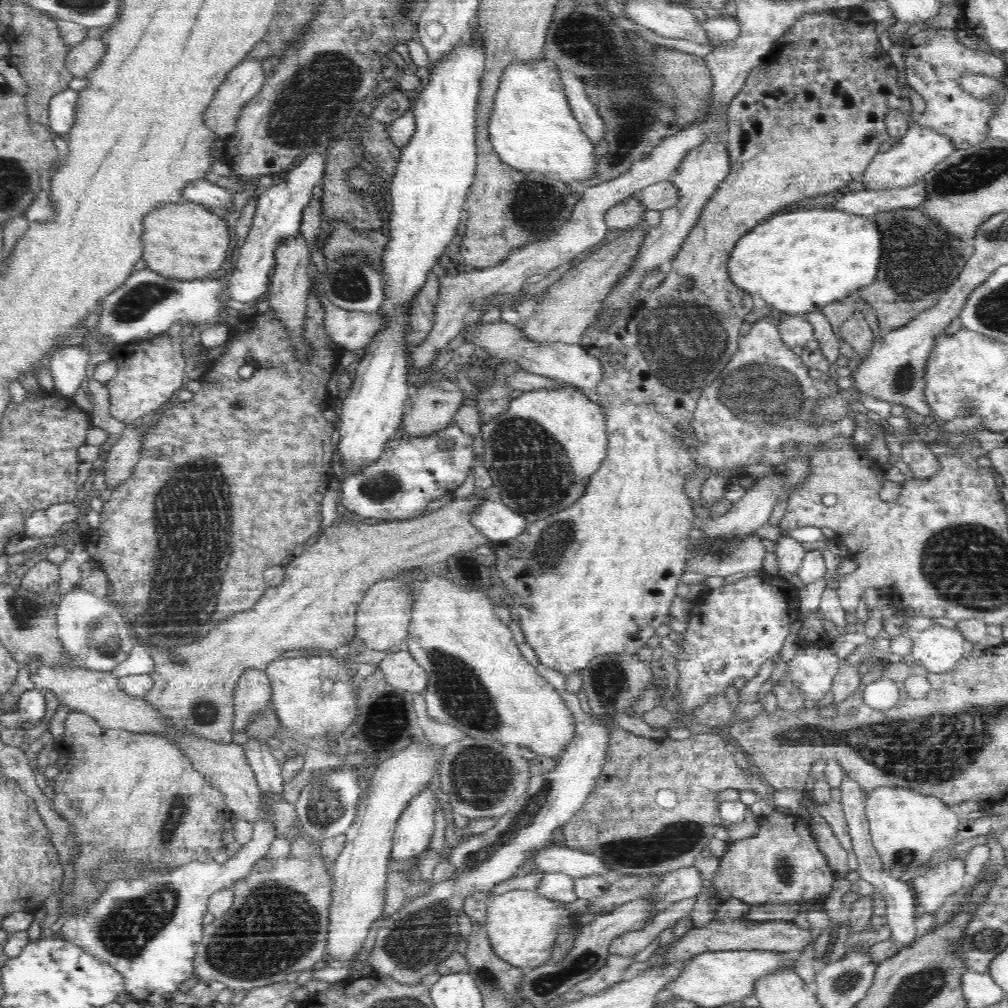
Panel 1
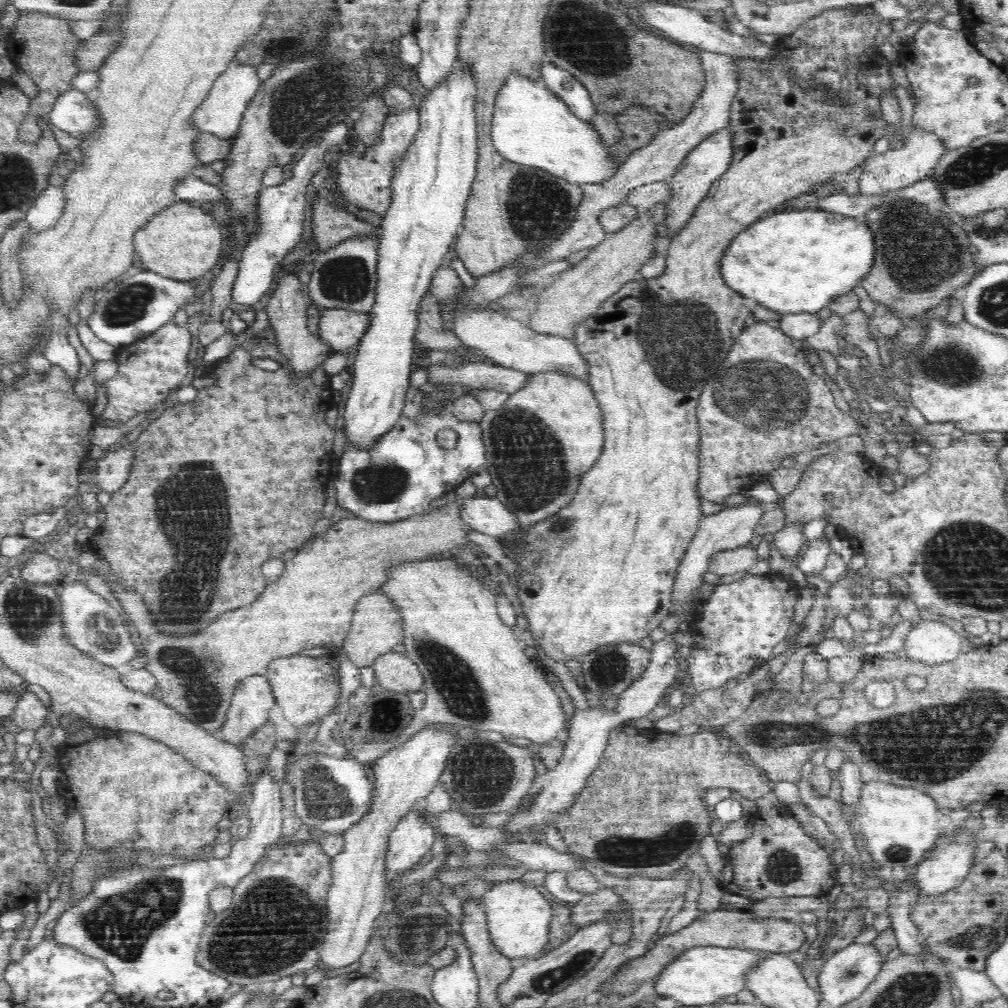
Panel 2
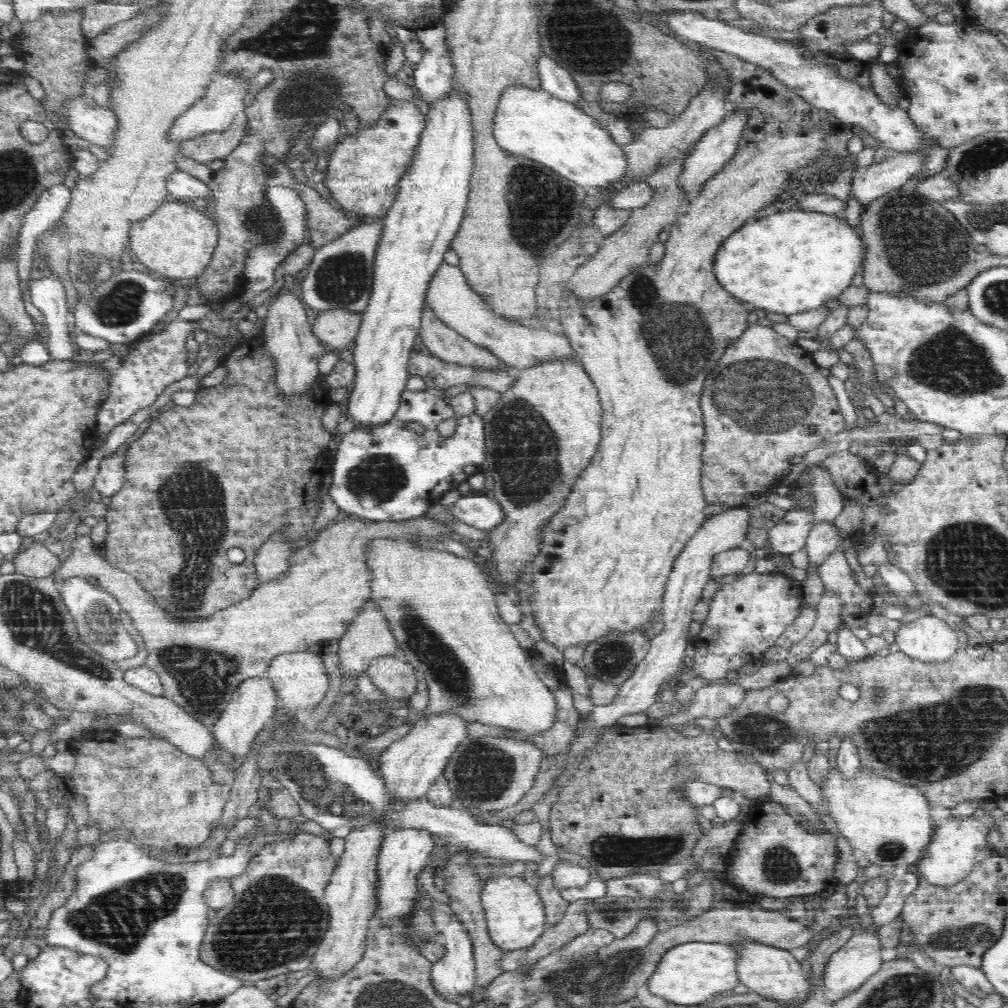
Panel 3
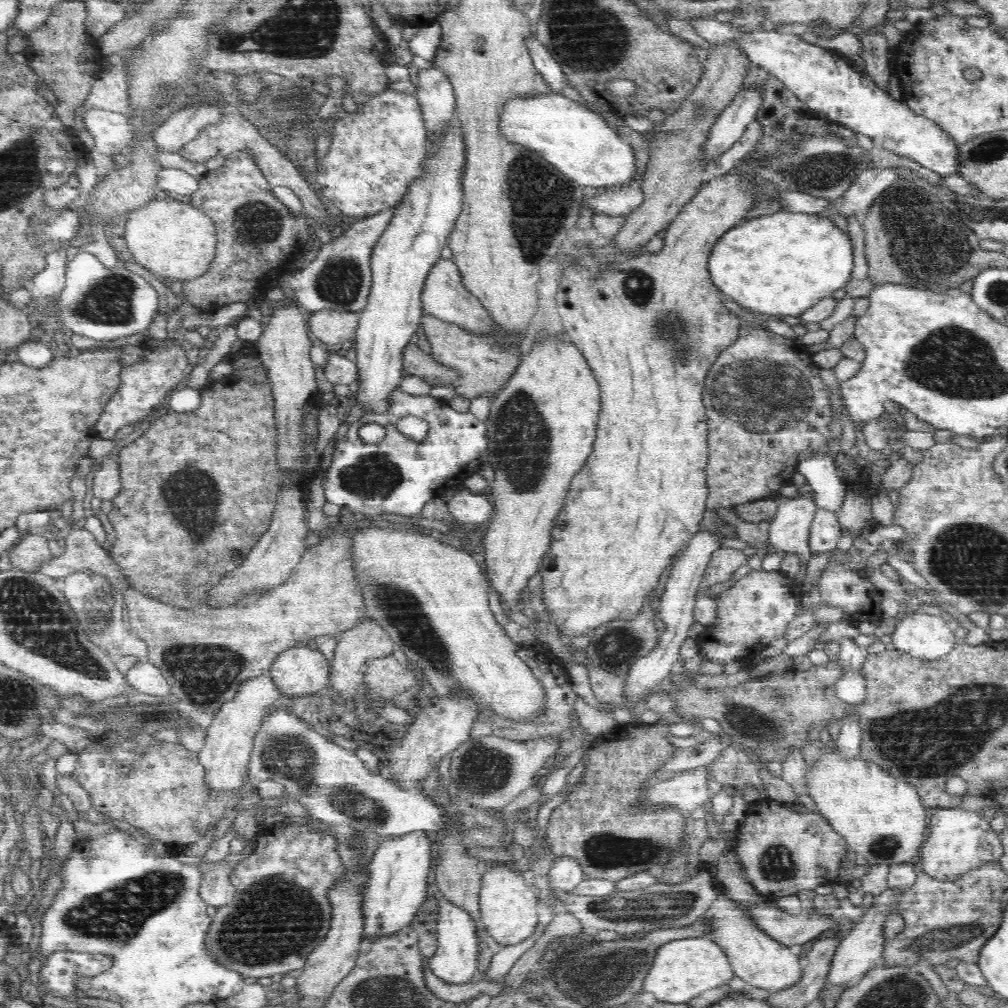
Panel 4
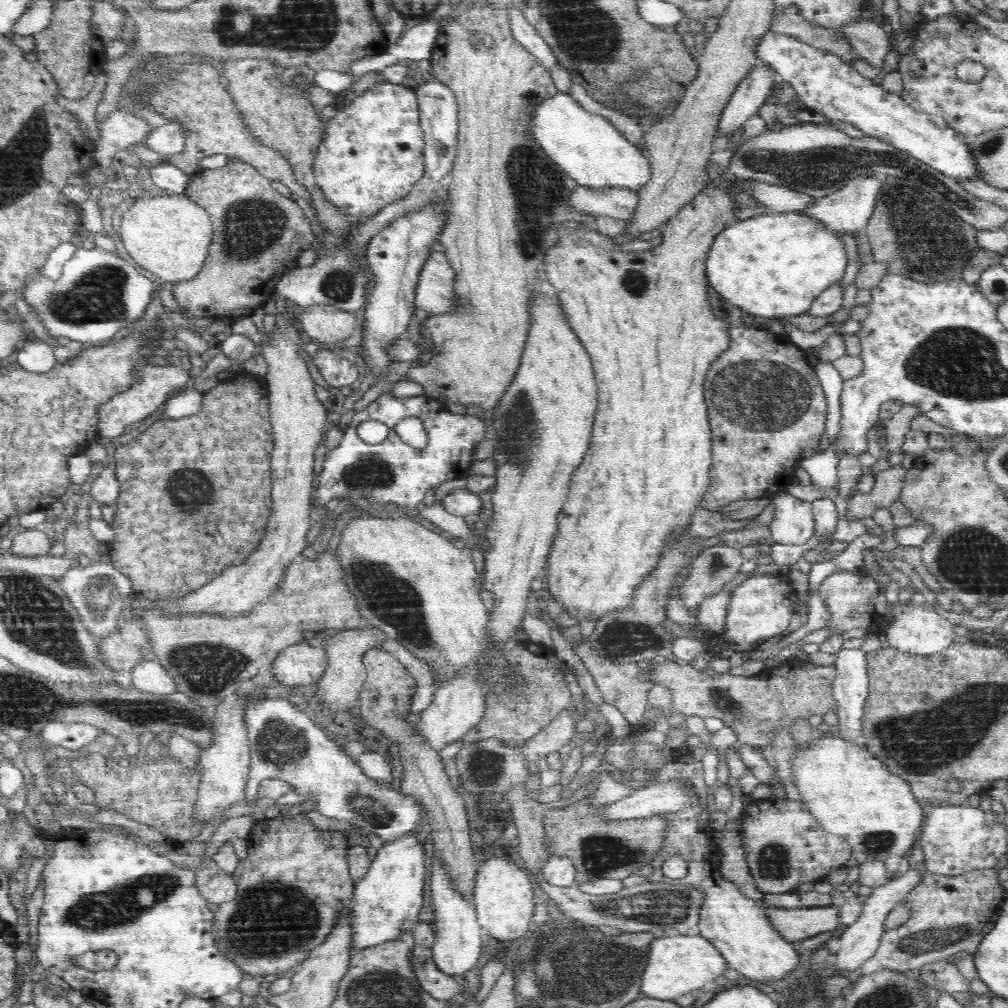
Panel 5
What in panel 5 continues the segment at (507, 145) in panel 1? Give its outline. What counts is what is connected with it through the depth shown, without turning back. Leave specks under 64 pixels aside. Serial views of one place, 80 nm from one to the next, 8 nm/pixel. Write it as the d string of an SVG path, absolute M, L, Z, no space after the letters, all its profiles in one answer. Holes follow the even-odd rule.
M558 91L535 108L531 122L532 141L548 159L582 187L602 189L622 186L638 192L651 179L651 164L601 115L586 111L570 94Z

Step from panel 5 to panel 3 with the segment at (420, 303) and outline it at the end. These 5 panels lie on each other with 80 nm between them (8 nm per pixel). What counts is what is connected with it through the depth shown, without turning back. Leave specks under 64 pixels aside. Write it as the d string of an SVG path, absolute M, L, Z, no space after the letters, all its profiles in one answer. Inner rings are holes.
M443 263L436 270L426 290L425 306L430 307L442 322L460 336L467 337L474 344L495 353L513 371L536 365L538 361L558 360L561 357L577 358L566 335L529 323L522 325L516 321L504 320L502 315L496 314L484 300L480 300L480 295L466 283L466 276L456 266Z

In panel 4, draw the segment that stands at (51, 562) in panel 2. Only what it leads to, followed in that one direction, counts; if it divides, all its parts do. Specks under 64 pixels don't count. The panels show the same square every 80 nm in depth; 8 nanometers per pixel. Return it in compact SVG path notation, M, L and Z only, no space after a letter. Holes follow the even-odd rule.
M26 533L9 552L9 560L14 569L35 572L40 564L50 562L53 555L48 549L48 539L39 534Z

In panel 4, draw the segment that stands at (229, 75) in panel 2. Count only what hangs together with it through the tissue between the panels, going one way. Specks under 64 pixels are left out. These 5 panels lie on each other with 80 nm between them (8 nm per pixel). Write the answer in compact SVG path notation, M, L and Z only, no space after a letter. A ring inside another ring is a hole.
M216 101L192 105L172 113L156 128L153 142L162 152L177 153L186 143L196 139L202 129L221 121L222 109Z

